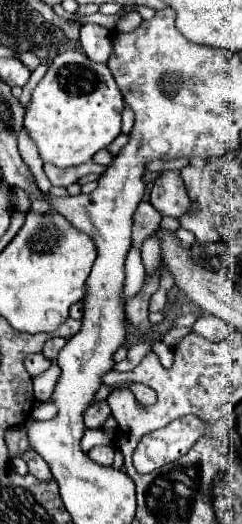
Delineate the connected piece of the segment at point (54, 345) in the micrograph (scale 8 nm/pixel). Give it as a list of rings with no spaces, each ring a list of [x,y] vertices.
[[[61,337],[61,339],[49,339],[49,341],[45,343],[45,347],[43,347],[43,355],[45,355],[47,359],[55,361],[57,355],[59,355],[59,351],[63,349],[63,345],[65,345],[67,341],[69,341],[67,337]]]

